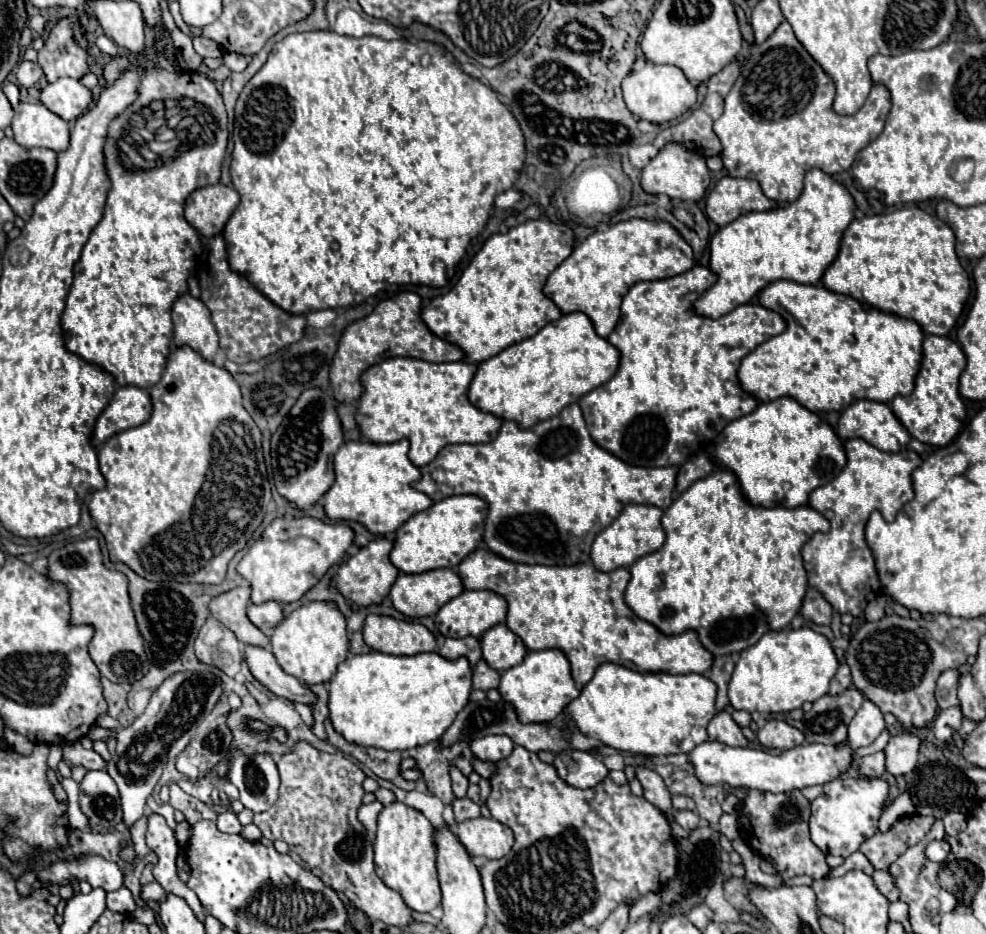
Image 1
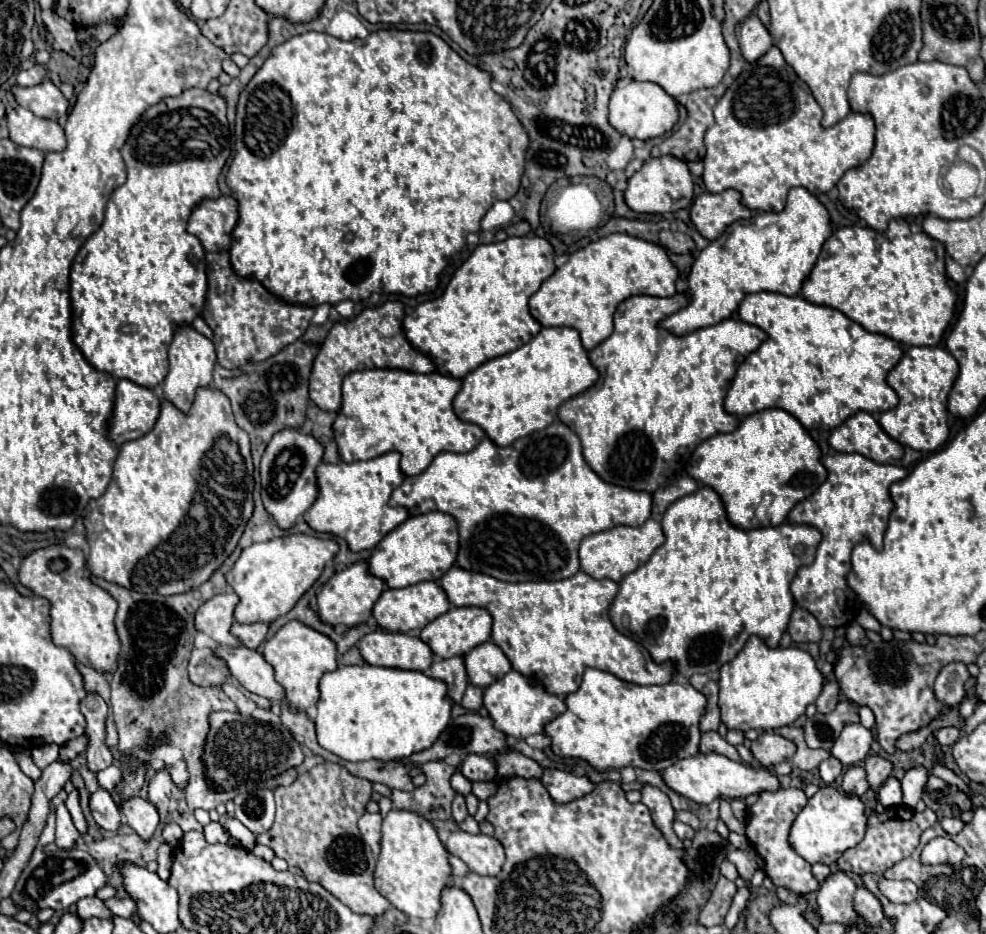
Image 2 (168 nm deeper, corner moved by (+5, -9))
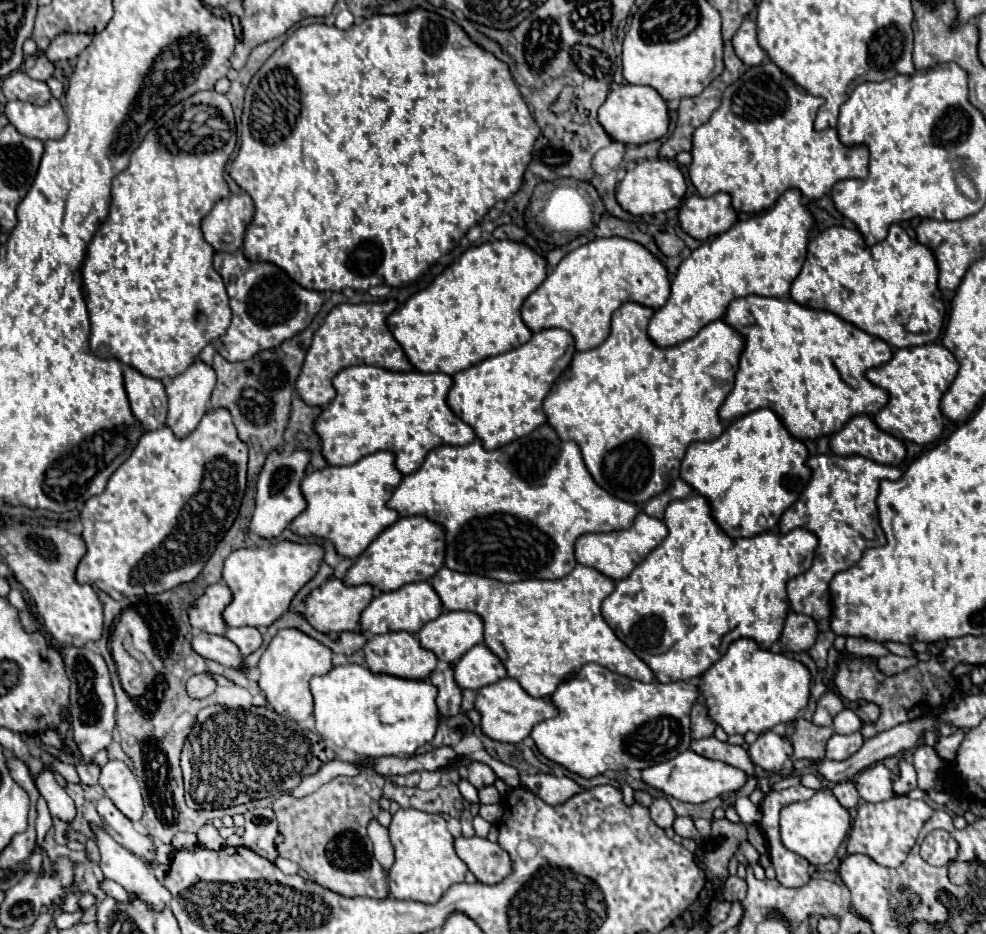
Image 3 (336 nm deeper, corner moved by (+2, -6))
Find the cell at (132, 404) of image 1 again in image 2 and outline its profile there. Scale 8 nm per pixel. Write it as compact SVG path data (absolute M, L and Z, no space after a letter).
M120 379L110 419L110 439L118 445L152 431L160 415L160 397L142 385Z

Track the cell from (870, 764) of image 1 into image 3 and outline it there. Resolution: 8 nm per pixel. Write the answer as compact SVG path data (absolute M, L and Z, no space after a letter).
M847 780L847 782L839 782L839 784L835 784L831 790L833 790L833 794L837 796L837 800L841 802L841 806L845 806L847 810L853 810L853 808L859 804L859 800L861 800L853 780Z

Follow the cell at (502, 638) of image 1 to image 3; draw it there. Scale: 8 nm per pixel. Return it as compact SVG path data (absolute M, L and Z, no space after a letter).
M477 644L455 664L455 682L461 688L479 690L507 676L503 662L485 646Z

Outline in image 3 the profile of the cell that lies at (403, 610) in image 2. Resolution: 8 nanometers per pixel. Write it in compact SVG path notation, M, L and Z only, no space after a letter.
M411 582L393 592L377 594L371 604L361 614L361 628L367 634L385 634L393 630L405 630L415 634L423 624L435 620L443 612L443 604L439 594L429 582Z

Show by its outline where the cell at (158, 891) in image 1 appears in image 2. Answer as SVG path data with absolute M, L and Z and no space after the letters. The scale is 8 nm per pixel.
M106 899L104 905L114 913L114 915L124 915L128 917L128 911L136 911L136 903L132 903L132 899Z

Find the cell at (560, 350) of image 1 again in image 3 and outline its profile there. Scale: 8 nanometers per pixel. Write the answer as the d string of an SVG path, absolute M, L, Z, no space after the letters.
M539 330L527 344L457 372L453 376L453 388L447 396L449 408L477 432L487 450L509 444L511 440L527 436L547 422L543 400L547 398L547 392L551 392L555 376L567 368L567 360L571 360L575 352L575 340L567 330Z

